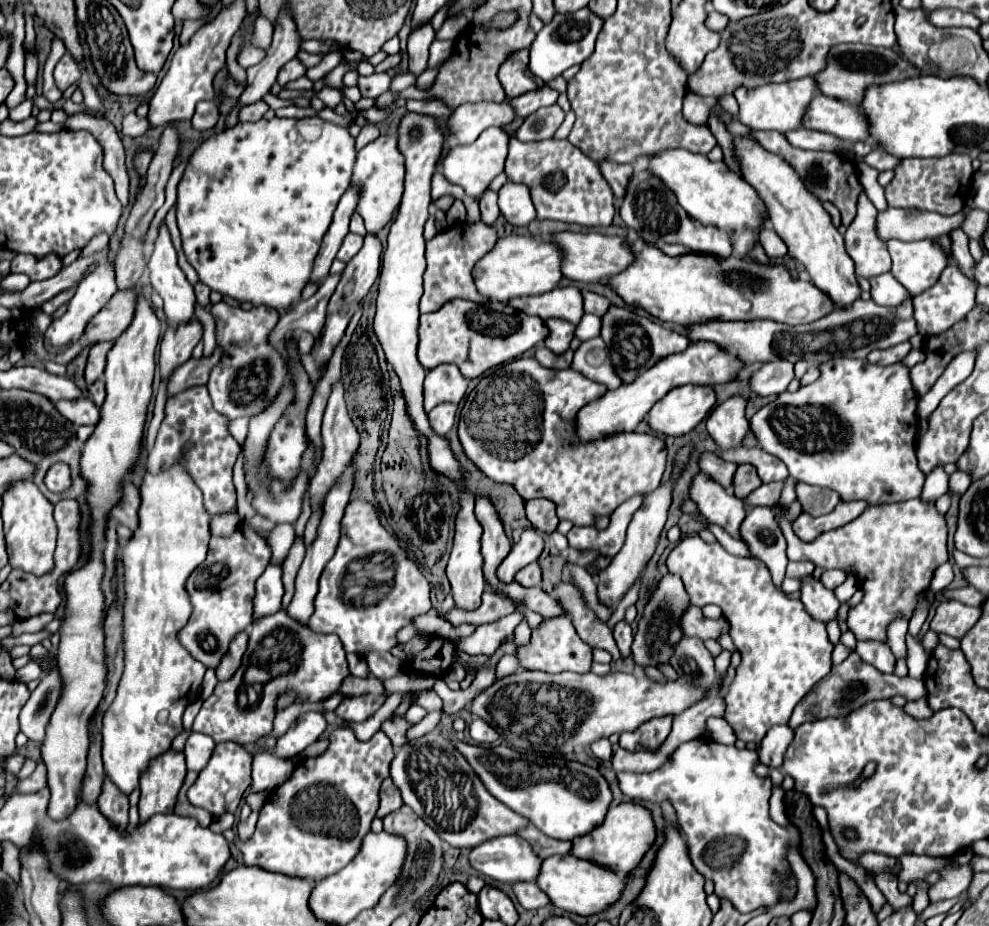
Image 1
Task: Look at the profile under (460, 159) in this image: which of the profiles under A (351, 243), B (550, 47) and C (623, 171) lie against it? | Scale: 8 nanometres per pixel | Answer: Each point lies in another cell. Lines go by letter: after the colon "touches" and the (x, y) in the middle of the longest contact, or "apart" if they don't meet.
A: apart
B: apart
C: apart

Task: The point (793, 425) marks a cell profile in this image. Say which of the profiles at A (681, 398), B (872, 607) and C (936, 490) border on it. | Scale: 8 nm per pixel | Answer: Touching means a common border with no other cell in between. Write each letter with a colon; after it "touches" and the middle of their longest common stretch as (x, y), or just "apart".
A: apart
B: touches (893, 502)
C: touches (922, 486)

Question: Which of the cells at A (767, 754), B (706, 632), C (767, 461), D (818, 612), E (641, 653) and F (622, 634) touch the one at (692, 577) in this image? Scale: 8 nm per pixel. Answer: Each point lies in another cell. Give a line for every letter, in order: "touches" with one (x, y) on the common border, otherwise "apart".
A: touches (769, 729)
B: touches (727, 622)
C: apart
D: touches (811, 615)
E: touches (683, 585)
F: apart

